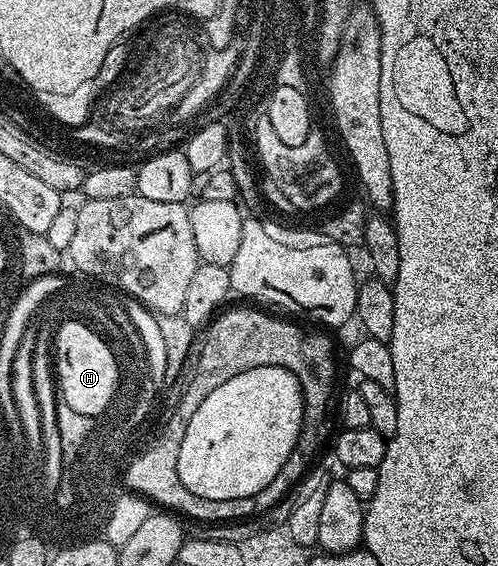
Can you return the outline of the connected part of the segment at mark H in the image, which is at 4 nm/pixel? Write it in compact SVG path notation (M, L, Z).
M67 326L65 330L55 331L54 375L58 383L58 394L67 397L76 411L87 415L98 412L100 406L108 403L108 394L112 394L116 383L116 369L112 358L100 342L92 339L83 326Z

